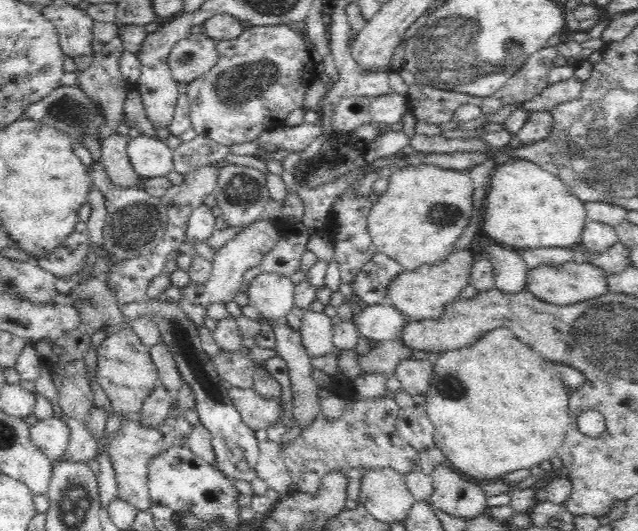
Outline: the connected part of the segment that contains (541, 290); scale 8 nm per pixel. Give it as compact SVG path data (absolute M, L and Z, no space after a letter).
M572 261L557 266L539 265L527 273L525 289L544 302L555 305L569 305L610 294L606 275L606 271L602 271L588 261Z

